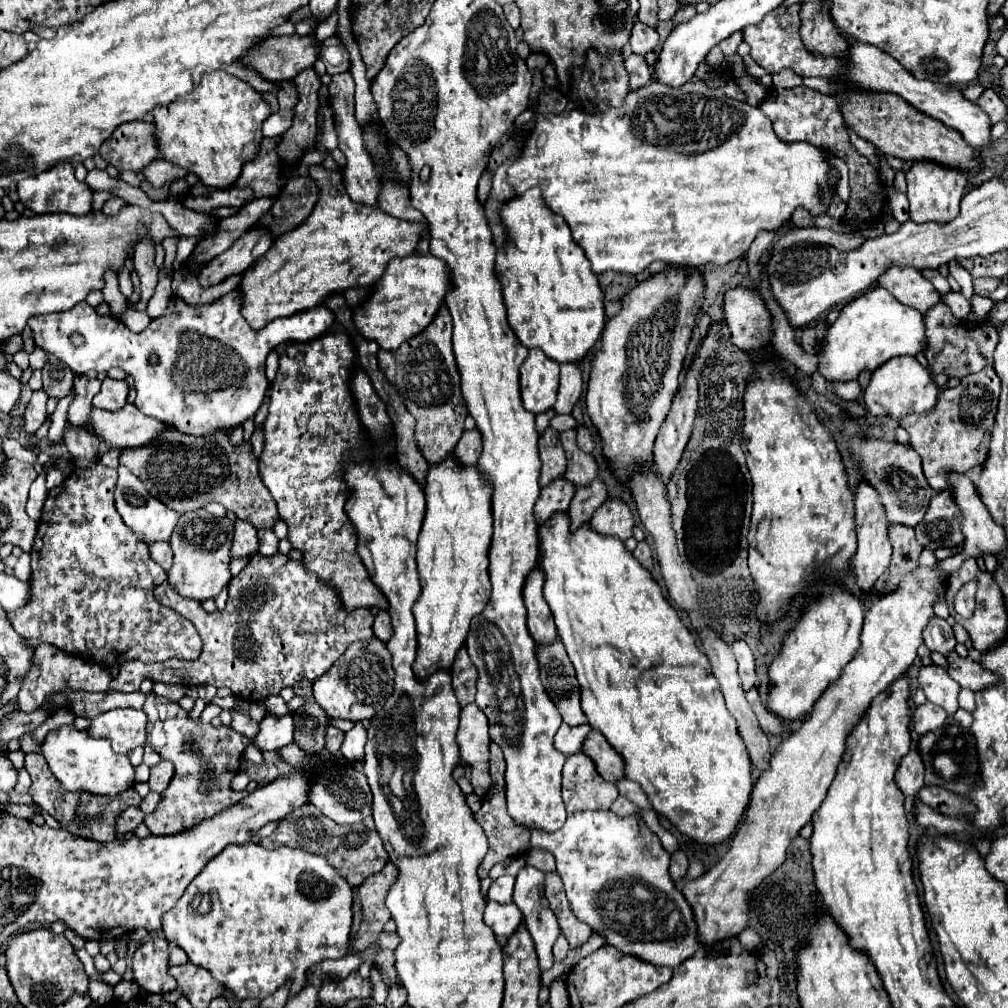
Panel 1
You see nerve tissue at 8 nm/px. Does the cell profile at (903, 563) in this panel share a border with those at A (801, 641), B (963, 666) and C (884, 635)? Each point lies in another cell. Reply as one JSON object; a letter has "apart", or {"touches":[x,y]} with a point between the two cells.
{"A":"apart","B":"apart","C":{"touches":[908,572]}}

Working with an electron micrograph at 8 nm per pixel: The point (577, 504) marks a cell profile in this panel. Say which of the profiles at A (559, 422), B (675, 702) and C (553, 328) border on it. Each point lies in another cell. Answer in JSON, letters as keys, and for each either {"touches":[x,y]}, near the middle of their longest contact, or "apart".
{"A":"apart","B":{"touches":[570,522]},"C":"apart"}

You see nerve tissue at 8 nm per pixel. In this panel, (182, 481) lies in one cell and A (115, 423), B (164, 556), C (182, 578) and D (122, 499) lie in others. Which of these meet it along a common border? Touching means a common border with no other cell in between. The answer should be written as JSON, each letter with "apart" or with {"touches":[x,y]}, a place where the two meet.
{"A":{"touches":[143,444]},"B":"apart","C":{"touches":[193,510]},"D":{"touches":[148,490]}}

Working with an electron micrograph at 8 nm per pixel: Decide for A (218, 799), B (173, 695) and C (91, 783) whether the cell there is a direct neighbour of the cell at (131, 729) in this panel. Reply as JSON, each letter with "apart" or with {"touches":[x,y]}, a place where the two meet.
{"A":{"touches":[145,725]},"B":"apart","C":{"touches":[108,740]}}

